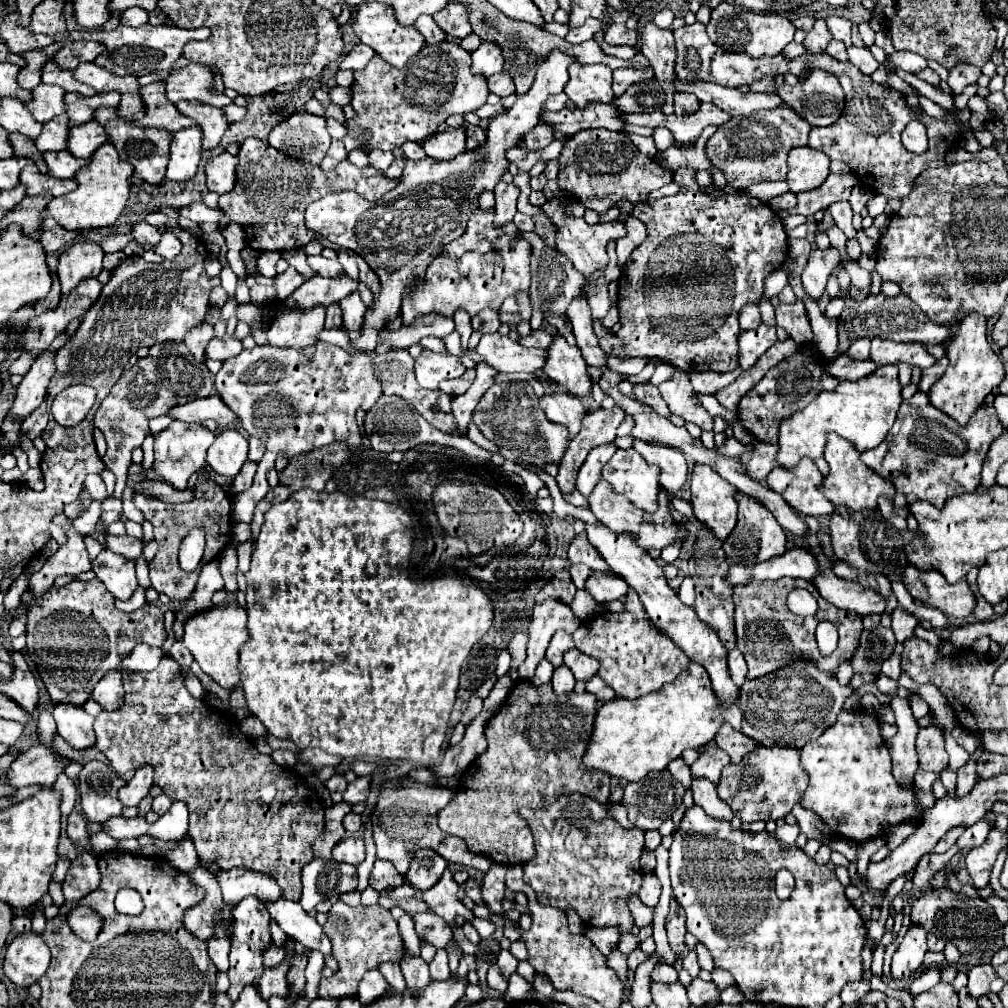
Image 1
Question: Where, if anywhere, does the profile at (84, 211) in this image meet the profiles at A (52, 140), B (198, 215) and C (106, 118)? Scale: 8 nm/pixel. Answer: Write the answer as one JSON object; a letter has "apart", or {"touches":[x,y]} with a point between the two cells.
{"A":"apart","B":"apart","C":{"touches":[120,156]}}

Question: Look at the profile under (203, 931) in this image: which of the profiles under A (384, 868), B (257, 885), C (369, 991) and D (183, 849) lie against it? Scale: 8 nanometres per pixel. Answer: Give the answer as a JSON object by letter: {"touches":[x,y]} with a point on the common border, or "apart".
{"A":"apart","B":{"touches":[221,893]},"C":"apart","D":{"touches":[192,868]}}

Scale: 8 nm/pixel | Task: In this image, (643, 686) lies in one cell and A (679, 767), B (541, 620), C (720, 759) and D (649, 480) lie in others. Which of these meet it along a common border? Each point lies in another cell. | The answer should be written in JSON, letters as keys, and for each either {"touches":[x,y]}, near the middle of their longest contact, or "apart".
{"A":"apart","B":{"touches":[576,628]},"C":"apart","D":"apart"}

